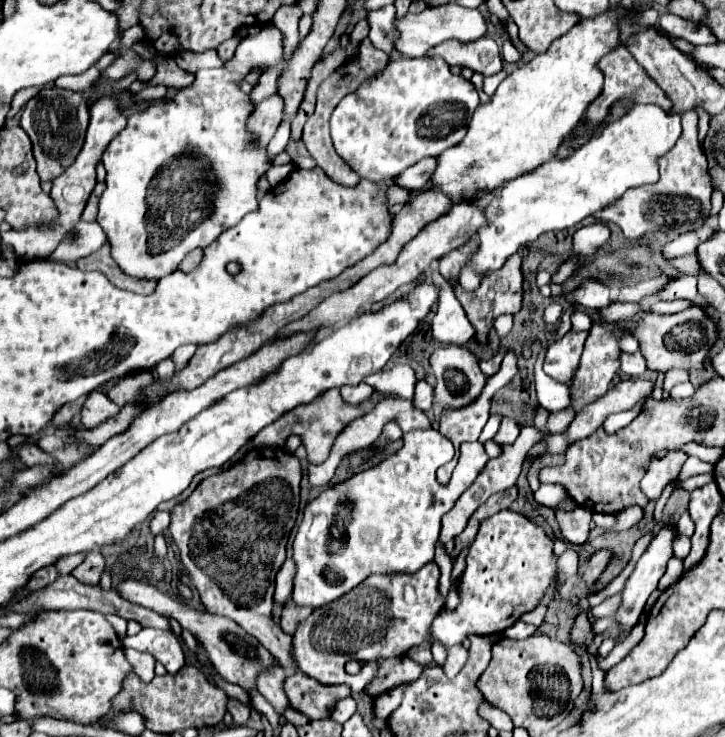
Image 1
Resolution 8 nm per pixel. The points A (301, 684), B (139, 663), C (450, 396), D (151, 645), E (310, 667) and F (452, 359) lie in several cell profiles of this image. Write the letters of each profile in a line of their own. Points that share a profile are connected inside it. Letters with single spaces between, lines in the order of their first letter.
A
B
C F
D
E

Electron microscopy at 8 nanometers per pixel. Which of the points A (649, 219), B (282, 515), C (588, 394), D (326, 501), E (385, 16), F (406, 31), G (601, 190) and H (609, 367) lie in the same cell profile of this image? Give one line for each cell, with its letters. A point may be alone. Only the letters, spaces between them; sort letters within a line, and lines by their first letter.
A
B
C H
D
E
F
G

